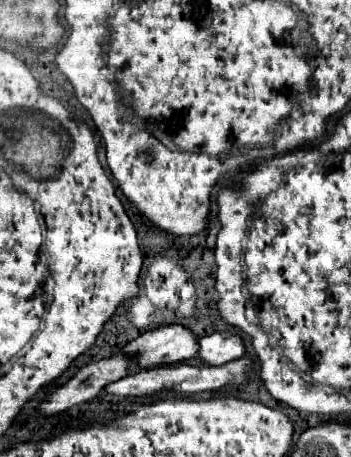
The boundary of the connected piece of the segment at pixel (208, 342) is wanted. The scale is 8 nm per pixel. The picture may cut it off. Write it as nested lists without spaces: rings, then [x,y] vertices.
[[[213,332],[197,340],[199,352],[197,358],[207,366],[221,366],[231,360],[237,360],[245,354],[243,340],[231,332]]]

